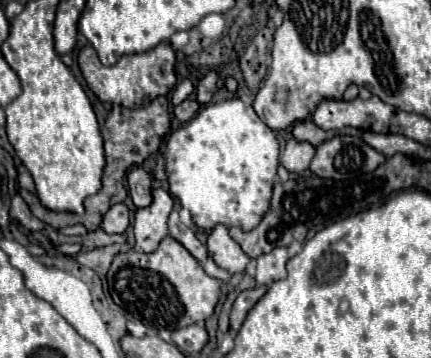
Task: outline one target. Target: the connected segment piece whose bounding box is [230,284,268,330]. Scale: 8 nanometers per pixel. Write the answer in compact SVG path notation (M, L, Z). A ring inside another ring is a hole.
M262 284L262 286L256 286L256 288L252 288L252 290L242 290L242 292L238 294L238 298L236 298L234 306L232 306L232 314L230 314L230 326L232 326L234 330L238 330L238 328L242 326L248 310L264 296L266 290L268 290L268 286Z

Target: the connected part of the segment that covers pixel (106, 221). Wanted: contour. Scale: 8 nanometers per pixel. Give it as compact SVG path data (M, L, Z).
M116 204L106 212L106 218L102 218L100 228L108 234L124 234L130 222L130 212L124 204Z

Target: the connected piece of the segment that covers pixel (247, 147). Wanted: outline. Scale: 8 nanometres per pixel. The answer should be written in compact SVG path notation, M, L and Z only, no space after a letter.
M230 98L210 106L202 106L200 112L180 130L172 132L166 142L166 172L170 192L190 210L192 220L198 228L212 228L216 224L242 226L244 230L254 228L262 214L268 210L268 200L278 168L280 146L276 134L258 118L254 108L240 98Z

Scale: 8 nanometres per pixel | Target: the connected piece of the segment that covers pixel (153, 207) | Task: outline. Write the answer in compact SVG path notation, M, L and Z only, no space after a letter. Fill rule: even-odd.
M154 188L152 198L150 206L140 208L134 214L134 238L136 250L140 252L154 252L160 240L168 234L168 214L174 200L164 188Z

